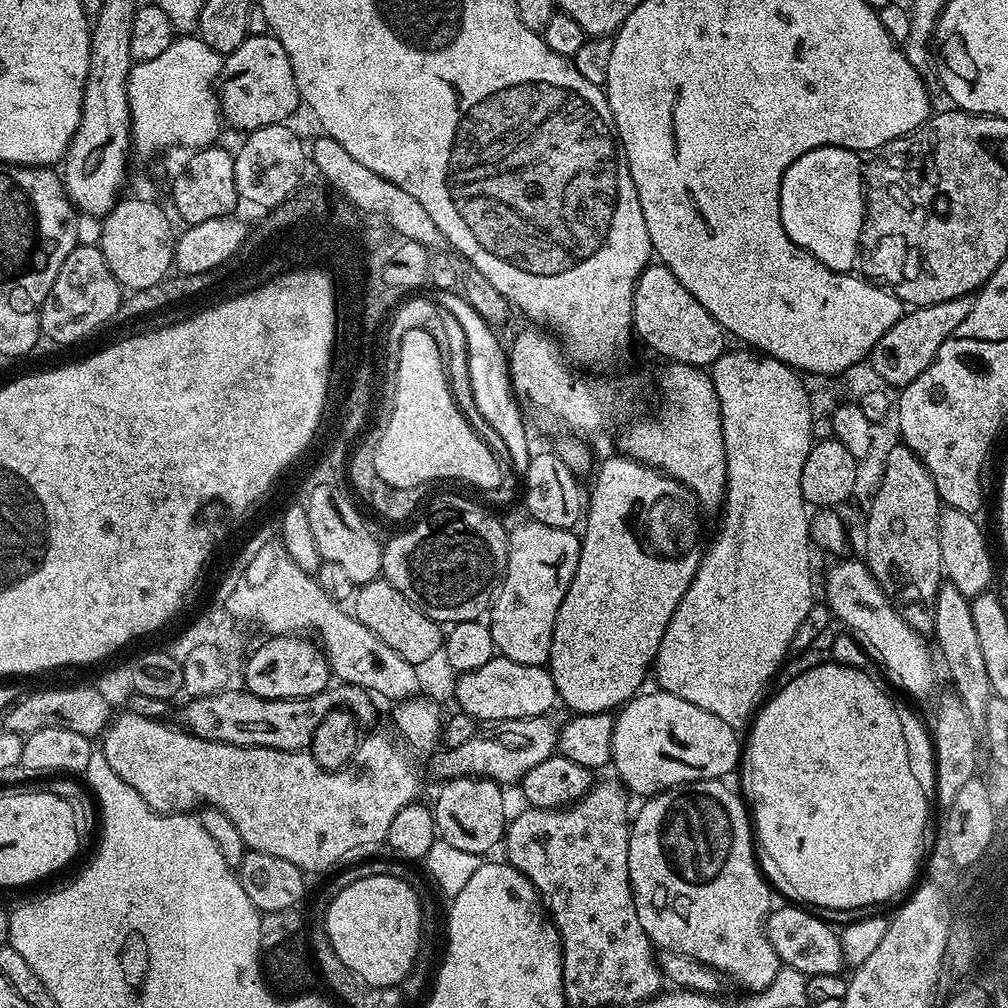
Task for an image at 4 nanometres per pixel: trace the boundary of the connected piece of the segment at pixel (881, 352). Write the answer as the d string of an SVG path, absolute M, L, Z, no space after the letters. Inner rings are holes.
M959 296L946 302L938 302L934 306L905 311L904 315L898 318L898 322L894 322L894 326L890 326L890 330L886 330L886 334L882 334L882 338L878 338L878 342L873 346L870 357L873 374L878 379L885 380L880 381L885 385L893 384L893 389L896 390L914 382L914 378L918 378L918 374L925 372L930 362L934 362L938 346L942 346L942 342L946 342L946 338L950 338L950 334L954 334L958 326L962 326L962 318L970 314L972 301L972 296Z

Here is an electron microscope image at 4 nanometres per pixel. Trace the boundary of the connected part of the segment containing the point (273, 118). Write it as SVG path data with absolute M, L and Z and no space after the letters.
M271 34L249 36L238 50L223 57L218 95L223 119L236 128L244 128L245 133L262 126L285 123L302 103L290 58L286 50L282 50L282 42Z

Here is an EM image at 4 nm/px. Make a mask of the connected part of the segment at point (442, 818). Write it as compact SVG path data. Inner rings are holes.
M459 776L456 780L446 780L439 785L440 793L434 803L436 831L439 839L445 840L455 849L469 851L470 854L486 854L492 847L499 845L506 831L506 815L504 816L505 789L495 780L487 780L485 776Z

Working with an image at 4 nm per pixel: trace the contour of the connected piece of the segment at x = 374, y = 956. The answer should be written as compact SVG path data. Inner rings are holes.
M396 876L358 878L358 882L350 882L350 886L346 886L341 892L335 893L331 897L333 900L329 902L328 909L324 912L324 928L322 928L322 932L323 935L327 936L334 954L338 954L341 964L344 964L350 970L354 970L354 974L358 974L368 984L395 988L403 985L404 979L409 976L413 968L417 967L416 955L420 952L420 900L416 897L416 892L410 885L411 883L408 880L399 880Z

